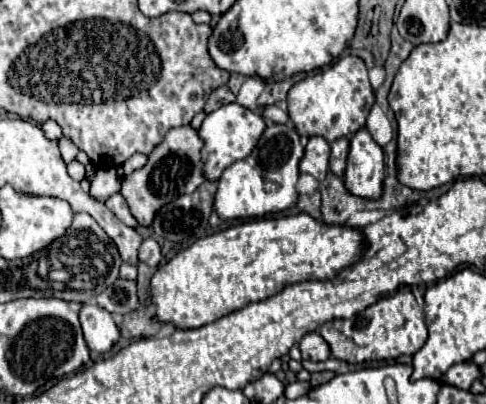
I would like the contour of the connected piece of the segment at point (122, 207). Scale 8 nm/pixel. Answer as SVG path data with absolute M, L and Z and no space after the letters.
M113 194L105 204L107 204L107 208L109 208L123 224L127 224L127 226L131 226L131 228L137 228L137 226L139 226L137 220L131 216L129 206L127 206L127 202L125 202L125 198L123 198L121 194Z

